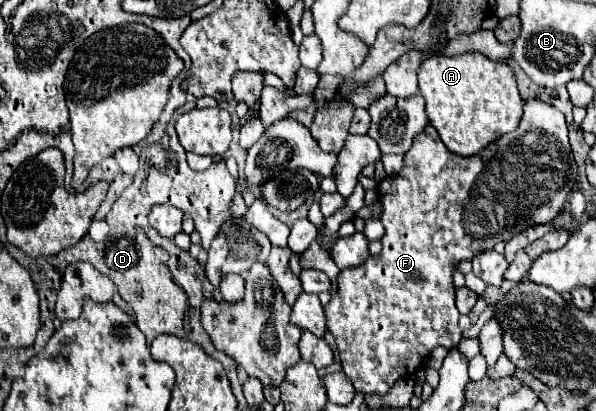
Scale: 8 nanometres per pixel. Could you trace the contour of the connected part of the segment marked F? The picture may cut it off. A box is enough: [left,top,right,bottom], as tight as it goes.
[325,100,577,394]

